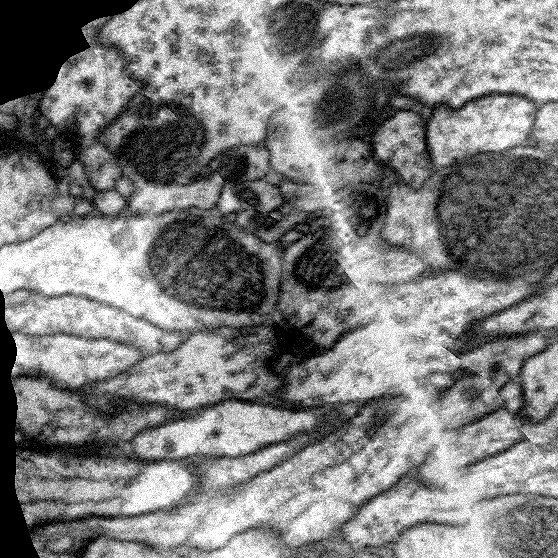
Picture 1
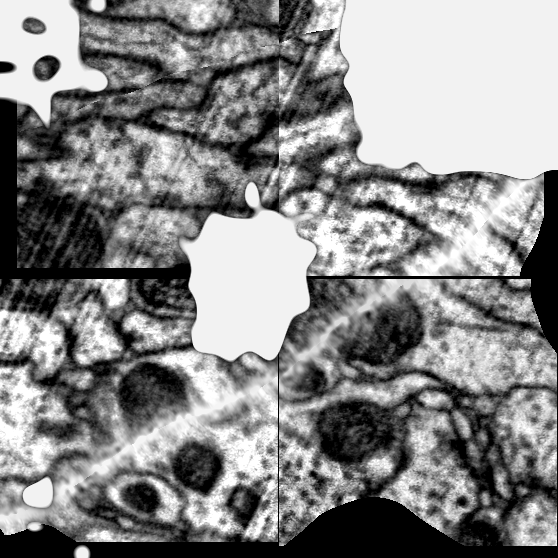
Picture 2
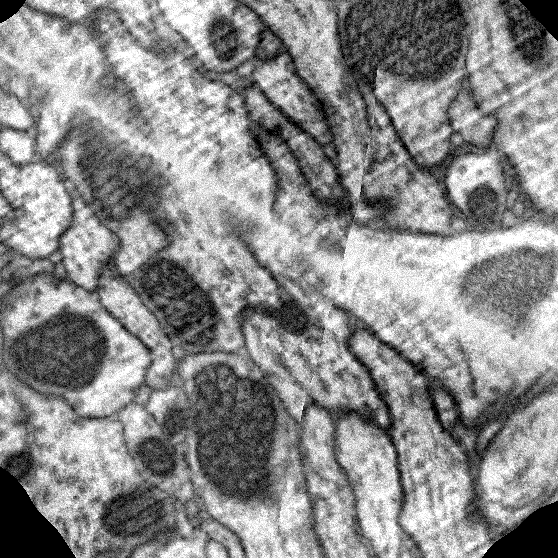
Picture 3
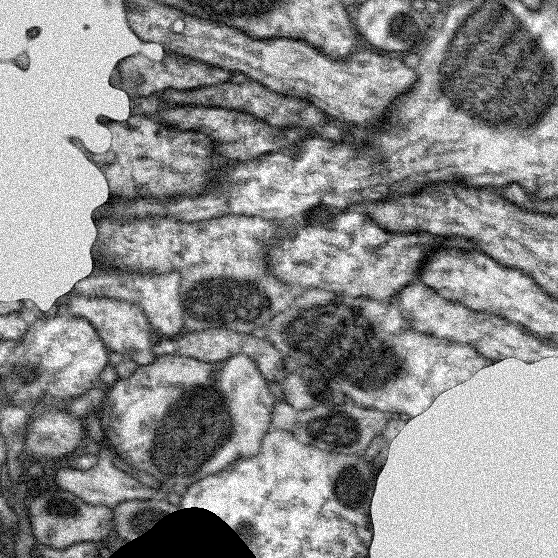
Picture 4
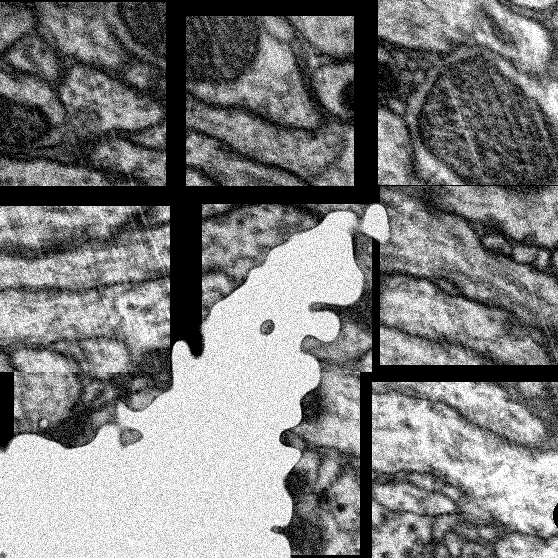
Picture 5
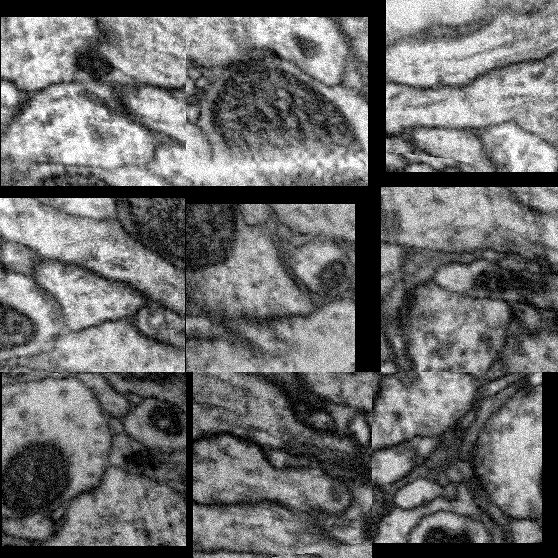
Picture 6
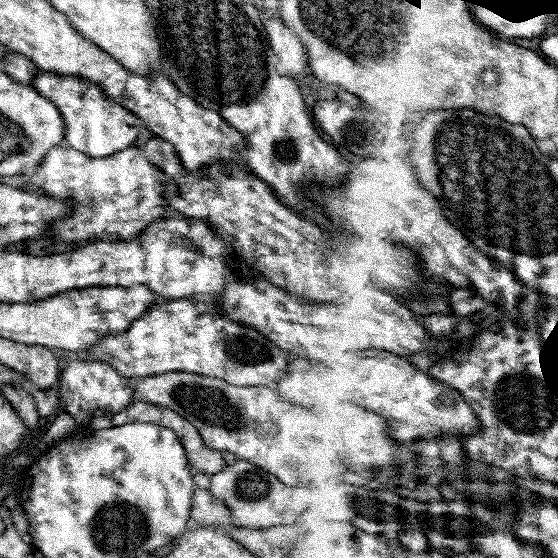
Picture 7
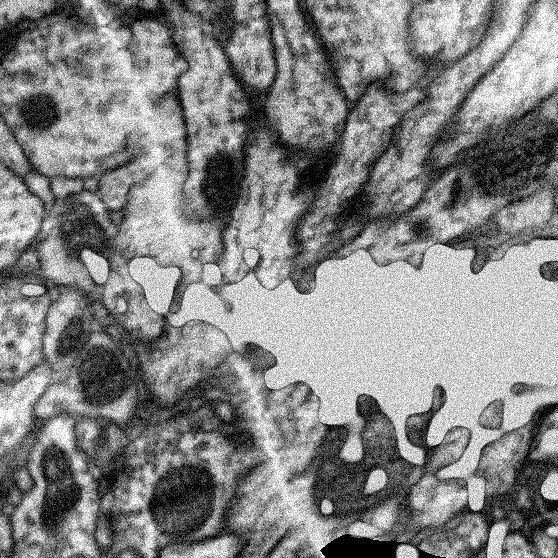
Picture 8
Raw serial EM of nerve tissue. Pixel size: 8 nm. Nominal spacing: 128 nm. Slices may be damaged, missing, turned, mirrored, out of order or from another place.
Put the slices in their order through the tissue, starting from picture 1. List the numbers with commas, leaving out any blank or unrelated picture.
1, 2, 3, 4, 5, 6, 7, 8

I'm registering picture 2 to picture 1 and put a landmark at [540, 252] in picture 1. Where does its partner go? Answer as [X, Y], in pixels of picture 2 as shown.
[21, 198]

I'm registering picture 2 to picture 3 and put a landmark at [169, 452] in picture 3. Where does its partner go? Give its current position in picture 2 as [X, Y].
[313, 373]

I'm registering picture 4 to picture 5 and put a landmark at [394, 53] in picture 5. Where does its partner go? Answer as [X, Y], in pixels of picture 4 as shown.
[414, 11]

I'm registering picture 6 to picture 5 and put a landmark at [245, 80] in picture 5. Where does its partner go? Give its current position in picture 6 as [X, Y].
[224, 259]

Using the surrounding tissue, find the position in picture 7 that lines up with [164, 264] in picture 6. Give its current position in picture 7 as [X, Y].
[177, 98]

